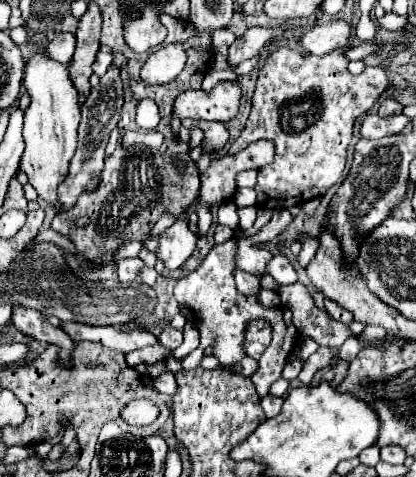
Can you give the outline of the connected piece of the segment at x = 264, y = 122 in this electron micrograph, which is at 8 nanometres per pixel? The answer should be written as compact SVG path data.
M279 47L261 67L247 125L243 135L229 147L229 153L233 155L257 139L275 143L273 163L259 169L255 185L259 207L283 209L301 205L303 201L323 197L341 179L353 123L373 107L375 99L387 87L383 67L367 67L371 69L371 76L367 78L367 69L361 75L351 75L347 65L349 59L343 49L319 57Z

